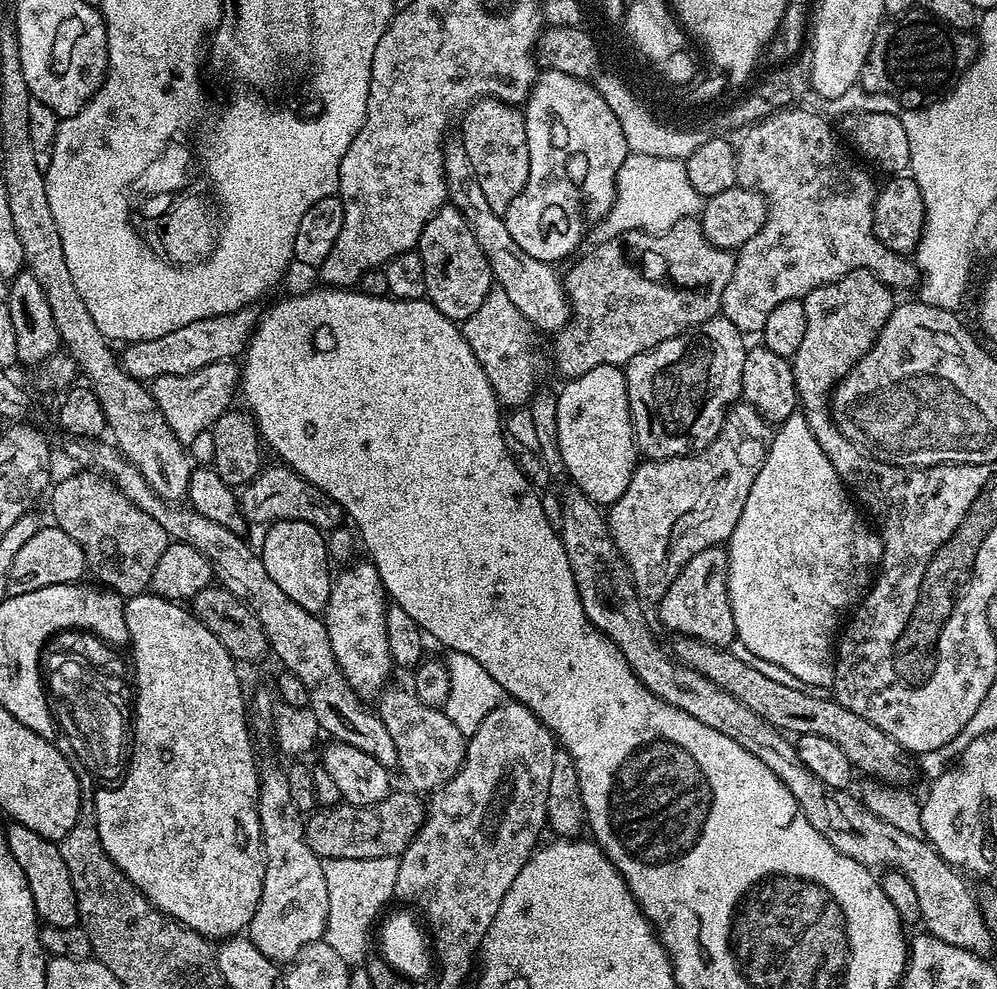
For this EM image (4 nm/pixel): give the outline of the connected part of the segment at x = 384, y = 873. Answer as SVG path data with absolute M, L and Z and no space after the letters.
M338 858L323 861L326 874L326 894L328 895L328 917L322 937L350 966L360 966L369 955L368 931L376 920L376 915L384 908L387 900L394 897L394 882L398 882L399 859L390 858Z

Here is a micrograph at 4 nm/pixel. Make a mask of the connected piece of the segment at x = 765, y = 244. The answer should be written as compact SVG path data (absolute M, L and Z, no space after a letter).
M791 106L773 112L771 116L749 127L743 133L745 136L738 140L737 185L754 190L768 203L768 217L762 230L758 230L758 234L754 234L754 238L750 238L750 242L746 242L735 253L734 274L720 303L720 312L727 320L734 322L737 330L745 334L763 333L766 318L770 318L774 306L779 306L781 302L803 300L814 290L856 272L859 268L874 273L893 290L915 289L918 284L915 263L901 253L887 248L876 237L872 228L872 223L876 221L874 210L878 184L872 181L872 176L866 169L859 168L840 149L831 126L827 124L829 121L819 111L807 112L802 107Z

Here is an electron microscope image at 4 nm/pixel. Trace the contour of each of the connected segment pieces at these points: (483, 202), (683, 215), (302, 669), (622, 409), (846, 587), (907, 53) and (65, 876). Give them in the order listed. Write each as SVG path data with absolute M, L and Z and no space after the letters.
M449 147L445 151L444 173L451 207L457 208L463 214L474 238L478 238L478 246L482 246L482 254L486 254L495 287L506 290L510 302L518 306L518 310L537 333L561 332L570 319L568 294L564 291L561 273L556 273L552 269L555 267L549 261L530 258L530 254L526 254L526 250L522 250L522 246L514 242L504 217L494 214L494 209L484 197L482 186L478 183L478 174L474 170L474 162L470 162L463 147Z
M631 153L622 162L616 175L616 197L604 219L595 225L597 237L609 240L623 232L665 232L679 220L699 217L705 197L690 186L683 160L650 157Z
M68 438L65 441L64 452L77 464L77 469L91 470L113 481L130 503L162 526L169 541L194 546L194 550L198 550L198 554L210 562L215 583L239 598L258 618L258 622L262 622L271 655L276 655L287 671L302 678L308 691L308 707L318 718L321 733L328 735L329 732L333 741L352 744L370 754L370 758L378 761L383 768L392 770L397 767L398 750L394 750L394 738L390 738L390 730L386 730L375 711L367 712L364 709L365 701L342 674L323 619L315 612L302 610L298 602L286 598L285 592L274 583L274 578L270 578L259 551L255 547L251 548L241 533L230 531L226 526L198 514L190 506L163 500L146 482L146 478L142 478L136 465L111 443L100 444L104 442L83 438Z
M614 364L594 366L594 370L571 377L565 384L556 397L558 446L564 472L595 504L610 506L626 494L638 463L625 369Z
M793 414L785 418L785 420L779 421L772 437L772 445L768 447L764 465L760 468L758 478L754 478L754 486L750 486L750 494L746 498L742 518L738 518L738 526L734 526L734 534L726 542L726 551L728 553L728 597L730 598L730 606L734 610L736 640L739 643L744 643L745 650L743 649L743 651L745 653L753 652L757 656L757 658L755 657L757 661L765 660L765 662L760 662L765 665L773 664L774 667L789 672L793 676L789 676L793 681L799 682L812 690L828 690L833 687L836 678L834 649L838 644L838 633L841 631L842 621L849 609L859 604L865 595L870 584L870 577L874 572L874 566L879 565L882 555L882 541L879 531L874 530L873 525L867 519L864 521L860 517L859 511L861 512L861 509L854 503L844 481L840 479L840 476L834 470L834 466L830 466L830 458L826 458L826 454L822 454L822 446L818 446L806 418L802 414Z
M909 10L900 16L885 19L874 34L873 45L870 46L869 56L860 72L858 84L867 92L886 94L904 108L929 108L931 104L948 95L952 85L976 61L977 51L978 40L971 31L950 26L934 18L929 12Z
M15 822L9 825L6 828L6 842L10 846L10 854L14 854L18 866L22 866L26 874L37 917L49 928L77 927L80 915L74 894L74 882L70 882L70 870L66 870L66 862L62 862L59 843L42 838L42 834L30 830L30 826Z

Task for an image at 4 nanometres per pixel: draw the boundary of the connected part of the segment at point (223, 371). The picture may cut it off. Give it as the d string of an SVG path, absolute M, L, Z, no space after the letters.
M221 362L197 372L187 372L181 376L160 376L151 381L151 394L181 444L191 446L198 434L209 431L215 420L233 407L232 395L237 395L241 374L241 369L234 365L232 362Z

